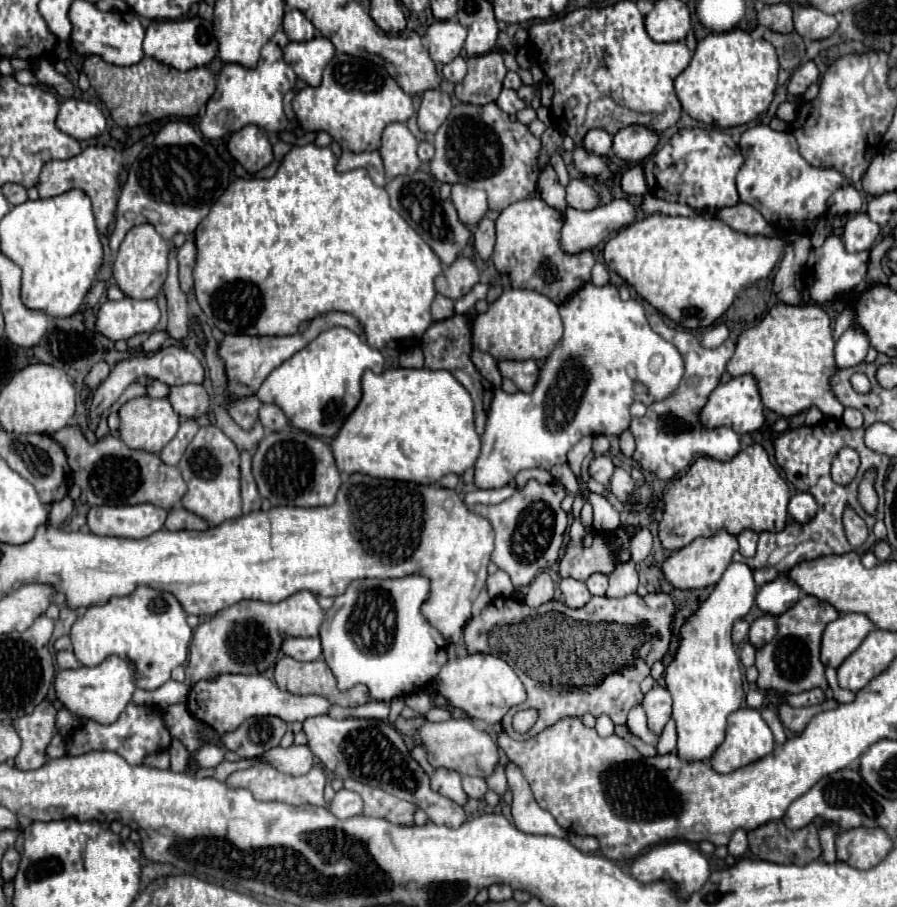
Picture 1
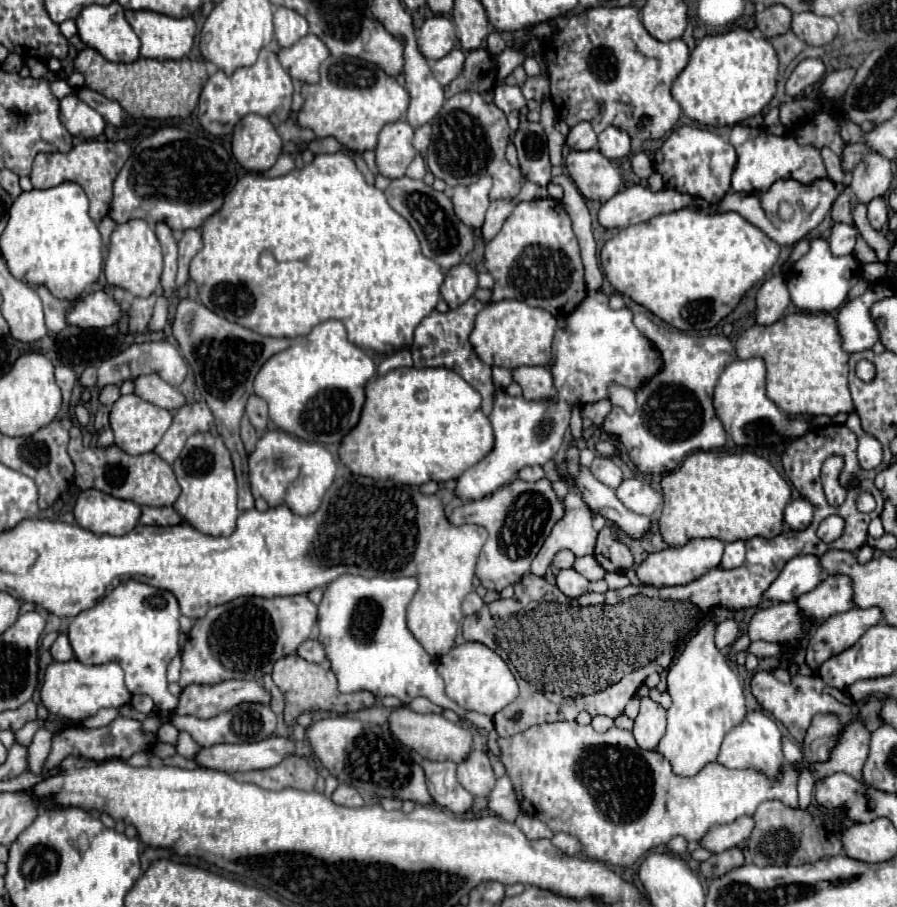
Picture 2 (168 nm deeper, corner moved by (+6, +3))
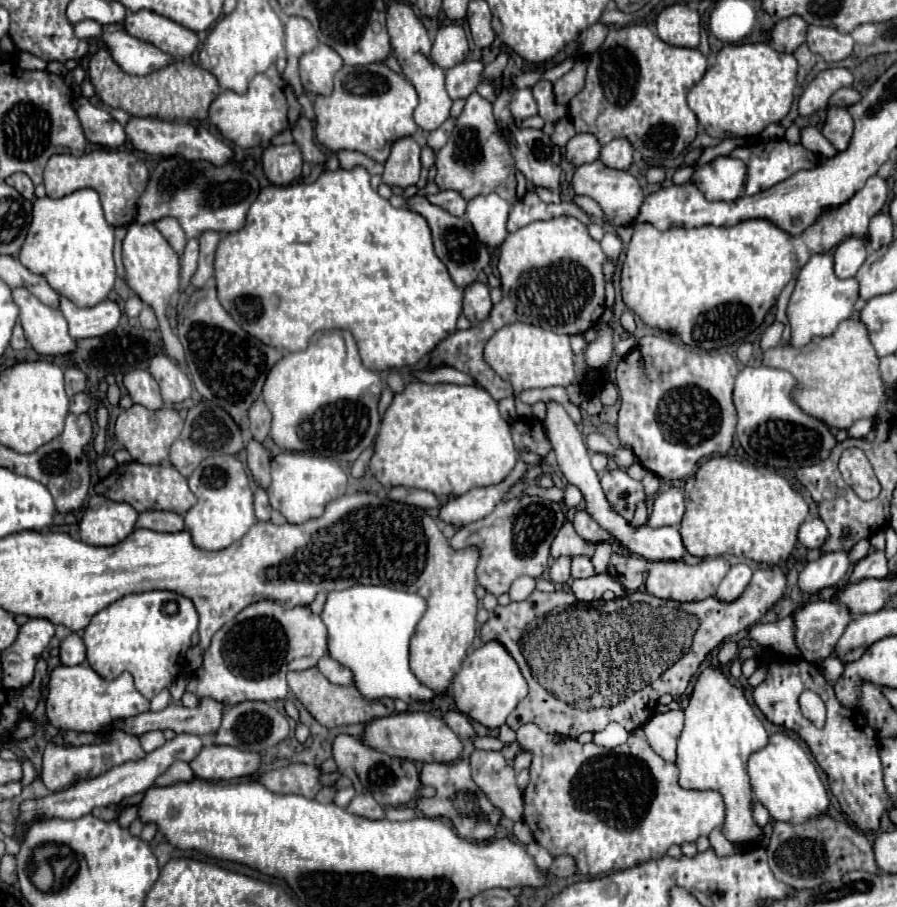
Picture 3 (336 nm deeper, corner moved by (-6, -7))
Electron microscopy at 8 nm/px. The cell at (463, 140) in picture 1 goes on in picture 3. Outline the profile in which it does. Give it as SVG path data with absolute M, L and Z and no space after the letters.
M473 92L467 98L465 108L457 118L457 126L449 142L437 154L435 182L441 190L447 190L447 188L457 190L465 200L471 200L473 196L479 196L479 194L497 192L507 202L515 204L527 194L525 176L515 168L515 160L511 156L509 144L495 124L491 102L479 96L477 92Z

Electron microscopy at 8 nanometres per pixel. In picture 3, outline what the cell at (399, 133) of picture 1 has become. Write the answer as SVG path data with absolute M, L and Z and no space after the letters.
M401 138L391 146L391 156L385 162L383 182L387 186L399 186L409 188L417 184L421 174L421 162L419 162L419 144L413 138Z

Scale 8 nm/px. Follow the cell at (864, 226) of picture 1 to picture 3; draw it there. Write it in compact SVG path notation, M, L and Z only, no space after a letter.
M861 238L843 240L833 254L837 278L853 278L867 258L867 246Z

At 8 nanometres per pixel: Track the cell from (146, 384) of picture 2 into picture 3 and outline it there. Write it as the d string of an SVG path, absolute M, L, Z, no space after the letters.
M131 370L123 376L123 386L127 388L131 400L135 404L141 404L149 410L163 408L159 384L153 380L153 376L147 370Z

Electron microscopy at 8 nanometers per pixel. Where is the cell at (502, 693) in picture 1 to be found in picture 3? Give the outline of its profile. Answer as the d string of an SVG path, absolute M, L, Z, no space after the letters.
M487 642L481 648L473 650L465 660L457 676L453 678L453 698L457 708L469 718L481 722L487 728L499 728L505 724L513 708L527 696L527 682L517 668L509 650L499 642Z

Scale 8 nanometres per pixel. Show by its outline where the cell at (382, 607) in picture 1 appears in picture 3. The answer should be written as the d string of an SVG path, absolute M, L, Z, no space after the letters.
M353 586L327 594L327 602L321 612L321 620L327 626L327 644L329 656L341 666L347 666L353 672L355 686L367 700L379 698L401 698L407 704L419 700L433 700L437 694L423 686L409 668L409 638L415 632L417 622L425 612L425 600L419 594L387 588L387 586Z

